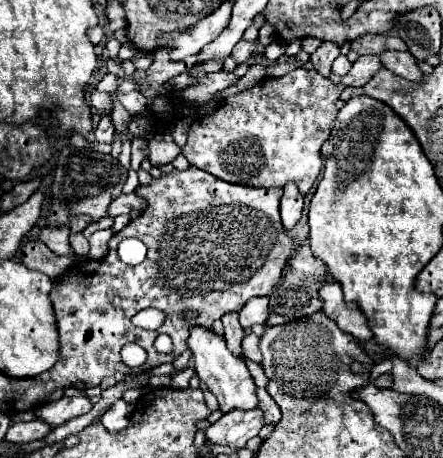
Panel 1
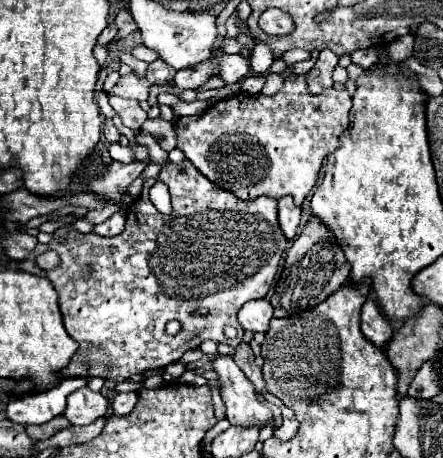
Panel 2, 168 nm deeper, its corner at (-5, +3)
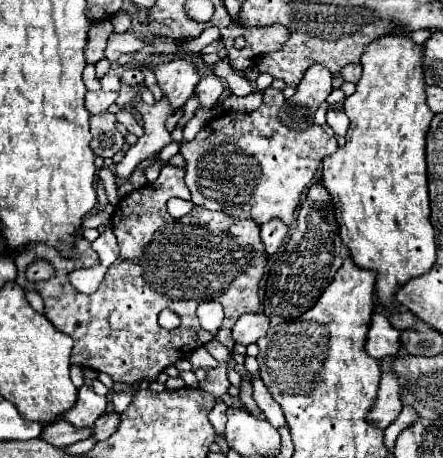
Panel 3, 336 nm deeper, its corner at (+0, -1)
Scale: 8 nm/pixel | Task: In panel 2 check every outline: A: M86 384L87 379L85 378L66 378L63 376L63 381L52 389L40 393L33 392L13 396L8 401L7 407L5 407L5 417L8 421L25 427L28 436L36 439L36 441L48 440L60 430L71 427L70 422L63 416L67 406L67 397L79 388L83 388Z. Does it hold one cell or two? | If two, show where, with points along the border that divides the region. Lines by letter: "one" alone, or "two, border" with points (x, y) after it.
A: two, border (62, 415), (56, 415), (42, 424), (27, 425), (25, 427)

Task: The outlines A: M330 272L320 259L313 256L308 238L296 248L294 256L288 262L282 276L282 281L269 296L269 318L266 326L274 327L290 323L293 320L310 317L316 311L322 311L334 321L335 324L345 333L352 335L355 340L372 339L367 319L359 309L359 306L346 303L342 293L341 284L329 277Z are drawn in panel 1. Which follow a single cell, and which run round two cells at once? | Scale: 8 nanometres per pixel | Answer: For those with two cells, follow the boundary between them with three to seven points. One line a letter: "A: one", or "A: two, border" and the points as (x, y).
A: two, border (330, 278), (317, 292), (318, 298), (322, 303), (322, 310)

